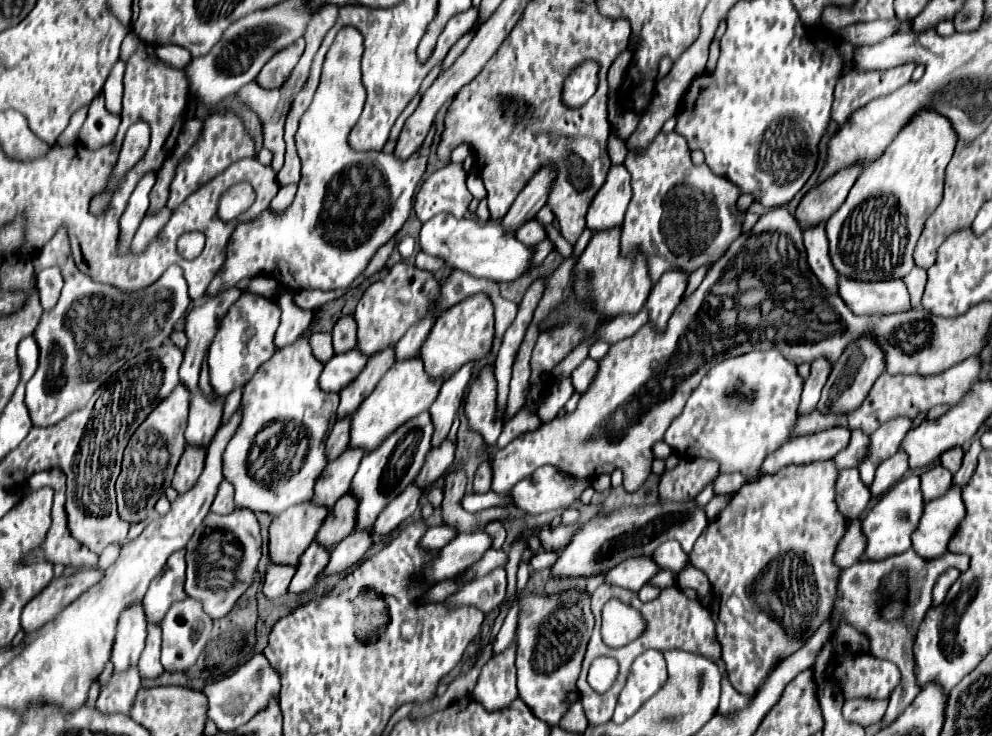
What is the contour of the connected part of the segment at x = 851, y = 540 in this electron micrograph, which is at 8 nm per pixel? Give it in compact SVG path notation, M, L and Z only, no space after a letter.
M853 520L849 532L839 542L833 562L837 562L839 568L849 568L851 564L857 564L857 558L864 552L866 544L866 538L859 532L859 520Z

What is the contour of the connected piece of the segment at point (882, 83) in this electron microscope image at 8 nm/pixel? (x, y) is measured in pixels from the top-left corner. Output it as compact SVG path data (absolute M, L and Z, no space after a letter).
M903 64L891 70L879 70L879 72L863 72L851 68L837 80L835 88L835 102L833 102L833 120L837 124L843 124L851 112L865 106L869 100L887 96L895 92L897 88L905 86L911 80L911 74L917 64Z

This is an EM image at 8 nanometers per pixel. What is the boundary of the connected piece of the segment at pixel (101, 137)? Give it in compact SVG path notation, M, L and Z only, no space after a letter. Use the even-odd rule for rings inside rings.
M100 94L93 100L93 104L89 104L87 120L79 132L81 144L89 150L97 150L105 144L111 144L121 122L119 115L109 114L105 110L103 102L105 103L104 96Z

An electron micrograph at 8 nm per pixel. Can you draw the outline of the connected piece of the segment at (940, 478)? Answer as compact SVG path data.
M941 464L925 470L921 474L921 492L923 492L925 502L931 502L931 500L943 496L947 492L947 488L951 486L951 480L953 480L953 474L947 468L943 468Z

